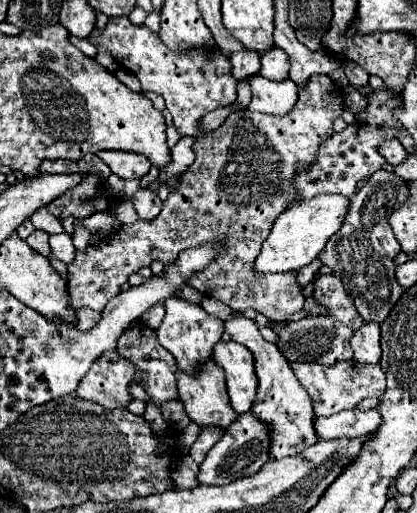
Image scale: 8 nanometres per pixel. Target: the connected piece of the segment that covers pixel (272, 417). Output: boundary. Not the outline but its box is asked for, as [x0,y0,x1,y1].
[224,310,318,458]

